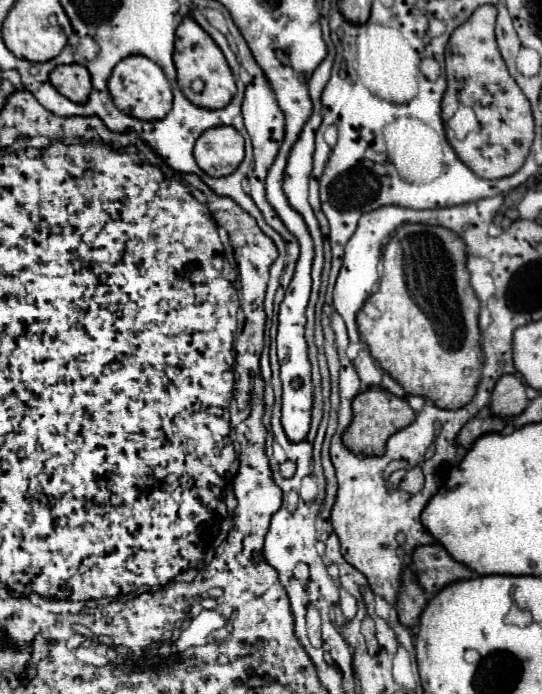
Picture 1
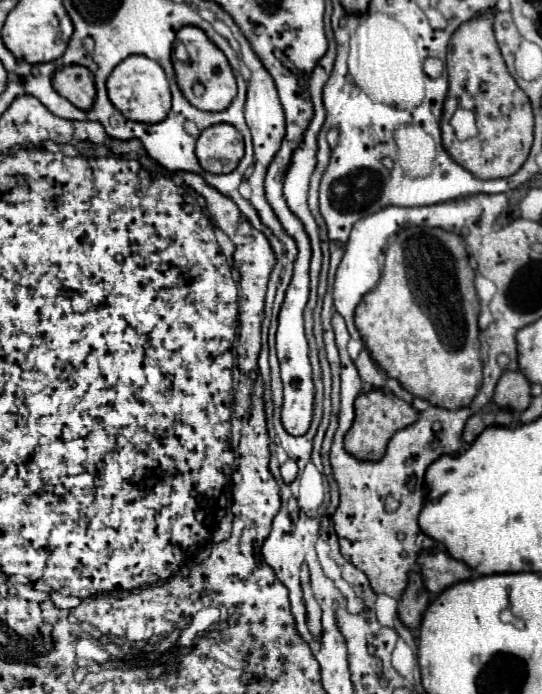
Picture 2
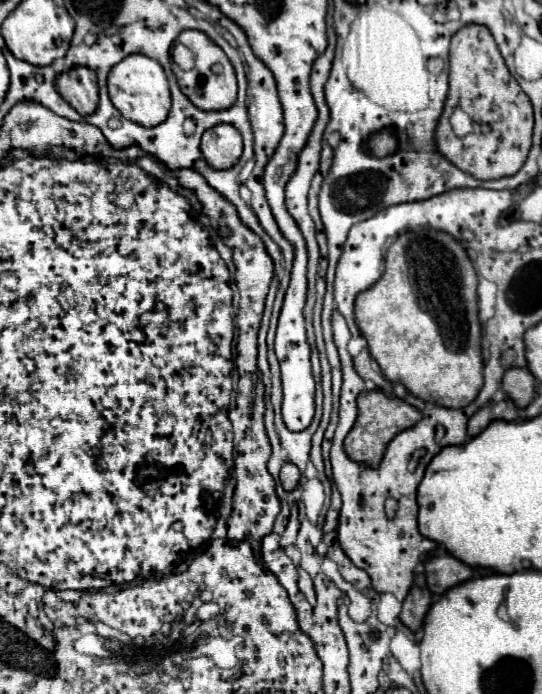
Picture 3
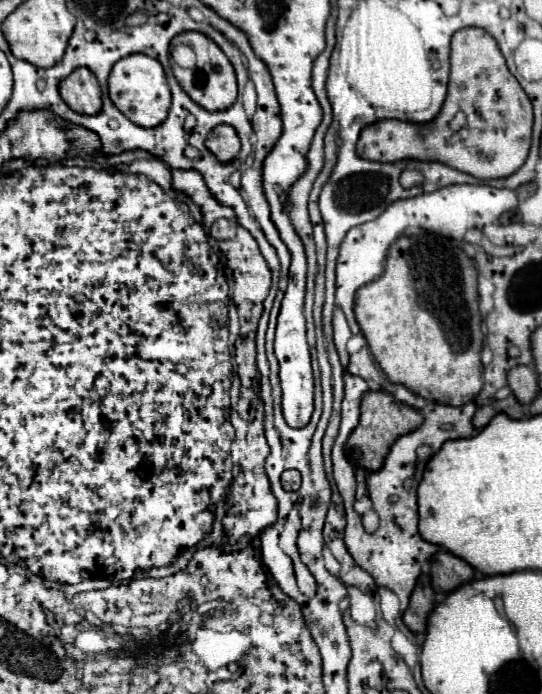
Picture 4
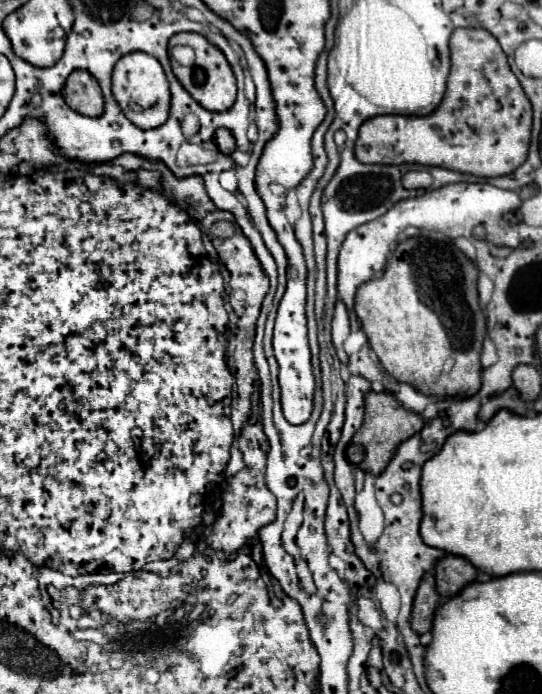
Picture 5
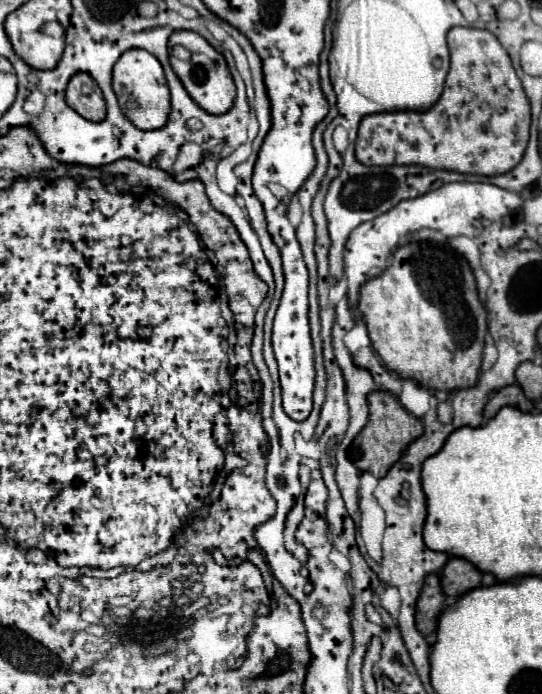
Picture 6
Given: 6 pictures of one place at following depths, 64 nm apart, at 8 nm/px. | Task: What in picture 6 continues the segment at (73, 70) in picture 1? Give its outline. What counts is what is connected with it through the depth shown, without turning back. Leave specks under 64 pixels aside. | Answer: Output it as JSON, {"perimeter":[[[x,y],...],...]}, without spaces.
{"perimeter":[[[74,74],[66,88],[66,102],[82,118],[90,122],[102,122],[106,118],[106,102],[102,90],[90,74]]]}

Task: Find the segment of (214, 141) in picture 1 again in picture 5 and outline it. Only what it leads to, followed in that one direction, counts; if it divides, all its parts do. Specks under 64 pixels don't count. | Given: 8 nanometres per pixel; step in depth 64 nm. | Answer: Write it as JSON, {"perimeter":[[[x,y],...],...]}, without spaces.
{"perimeter":[[[220,128],[220,130],[216,132],[216,144],[218,144],[218,148],[220,148],[224,154],[232,154],[232,152],[236,150],[236,144],[234,144],[234,140],[232,140],[232,134],[230,134],[226,128]]]}

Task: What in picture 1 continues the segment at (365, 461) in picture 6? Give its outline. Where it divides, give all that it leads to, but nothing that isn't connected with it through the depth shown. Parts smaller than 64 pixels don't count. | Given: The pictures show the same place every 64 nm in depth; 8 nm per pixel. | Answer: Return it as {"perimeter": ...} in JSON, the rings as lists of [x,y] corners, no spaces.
{"perimeter":[[[370,388],[366,392],[360,392],[352,402],[352,412],[354,412],[354,418],[346,428],[342,442],[350,452],[364,454],[364,456],[382,456],[388,438],[394,432],[402,430],[404,426],[412,424],[416,418],[416,412],[408,406],[406,400],[394,396],[384,388]]]}

